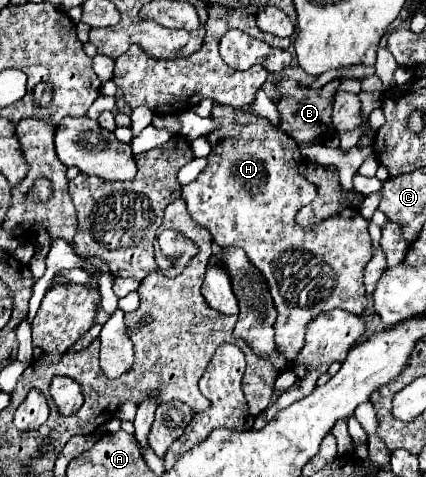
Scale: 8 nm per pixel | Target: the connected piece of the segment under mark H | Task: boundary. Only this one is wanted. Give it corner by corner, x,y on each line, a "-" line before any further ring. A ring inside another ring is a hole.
220,104
220,106
216,106
216,108
212,110
212,116
222,122
222,128
206,136
206,138
210,140
210,144
212,144
212,154
208,156
208,166
206,166
206,170
204,170
194,182
182,186
182,198
186,200
186,206
188,206
190,216
192,216
198,224
202,224
202,226
212,234
212,238
214,238
214,242
216,242
218,246
240,246
240,248
244,248
246,254
248,254
248,258
250,258
250,262
266,276
266,282
268,282
268,286
270,286
270,294
272,294
272,298
274,298
274,306
276,306
276,312
278,312
276,322
274,322
274,330
276,330
274,340
276,340
278,352
292,364
294,358
298,356
298,350
302,350
306,326
308,326
310,320
314,320
314,316
318,316
318,314
322,314
322,312
328,312
328,310
332,310
332,308
342,308
342,310
348,310
348,312
358,314
358,316
364,314
364,310
366,310
364,266
366,266
366,264
370,262
370,258
372,258
372,242
370,242
370,234
368,234
368,220
366,220
360,212
356,212
354,208
344,208
342,212
334,214
332,218
324,220
322,224
318,224
318,226
314,226
314,228
310,228
310,230
304,230
302,226
296,224
294,218
296,218
298,206
308,206
308,204
314,200
316,188
314,188
314,184
308,182
299,172
299,166
302,164
303,157
300,156
300,152
298,152
298,144
294,142
294,138
290,138
290,136
286,136
284,132
276,130
274,126
270,126
268,120
258,118
258,116
254,116
254,114
250,114
250,112
236,112
232,106
222,106
222,104

